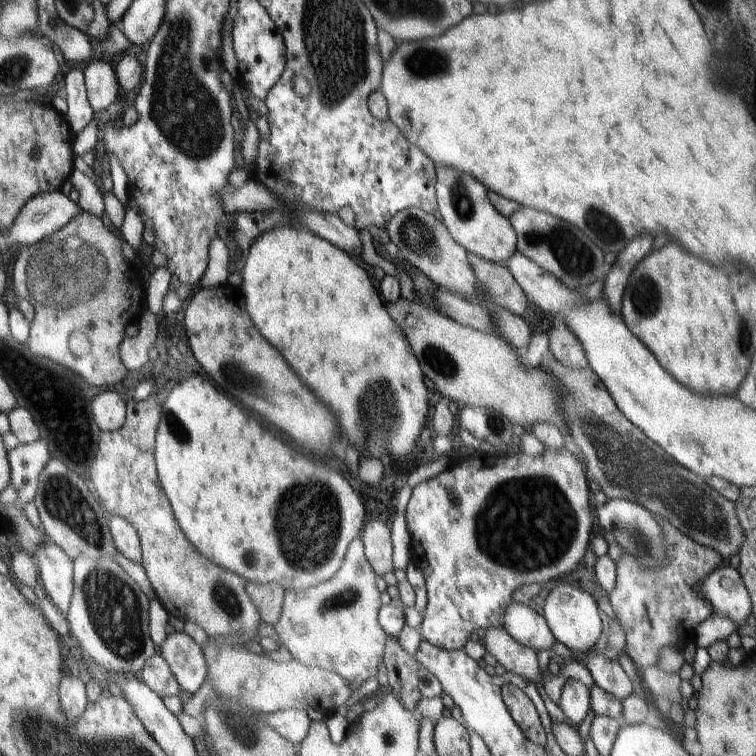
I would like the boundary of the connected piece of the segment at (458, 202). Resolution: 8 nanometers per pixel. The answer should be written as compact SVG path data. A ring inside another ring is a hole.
M435 166L437 209L440 210L450 236L468 253L480 256L488 262L502 265L517 250L517 234L510 220L502 216L488 200L488 190L474 176L448 166Z

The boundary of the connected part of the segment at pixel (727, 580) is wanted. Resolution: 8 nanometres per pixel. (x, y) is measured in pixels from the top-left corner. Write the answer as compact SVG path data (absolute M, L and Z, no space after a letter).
M720 565L718 568L712 570L700 582L698 592L712 606L712 610L714 610L716 615L729 618L734 621L734 624L738 624L738 626L746 624L746 618L752 614L752 601L750 600L748 590L746 590L746 586L742 582L742 576L740 576L738 569L732 568L731 565Z

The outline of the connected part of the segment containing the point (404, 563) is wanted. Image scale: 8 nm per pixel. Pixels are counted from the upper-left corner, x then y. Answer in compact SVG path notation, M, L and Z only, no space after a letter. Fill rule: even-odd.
M406 483L398 494L396 518L390 525L390 539L392 539L392 562L394 568L410 571L408 563L411 561L410 534L407 528L406 508L411 498L413 488Z

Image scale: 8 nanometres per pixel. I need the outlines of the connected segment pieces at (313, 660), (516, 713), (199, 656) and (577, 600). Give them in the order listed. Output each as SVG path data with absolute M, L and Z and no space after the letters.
M356 537L348 546L338 572L330 580L302 590L285 591L280 620L273 626L277 638L283 641L294 660L304 666L323 668L338 674L350 682L352 695L357 698L360 697L359 688L370 678L378 676L378 666L382 665L388 637L378 622L382 594L376 586L376 577L366 558L362 538Z
M513 684L504 685L501 690L501 696L514 722L524 733L524 736L534 744L545 746L547 743L546 731L530 698Z
M174 631L166 636L160 649L179 686L196 694L206 678L206 662L200 645L184 631Z
M558 582L558 584L554 584L554 588L549 590L548 597L542 606L542 616L552 632L554 640L558 644L566 646L568 650L586 654L601 644L606 623L602 617L601 609L598 608L594 593L574 588L574 585Z

